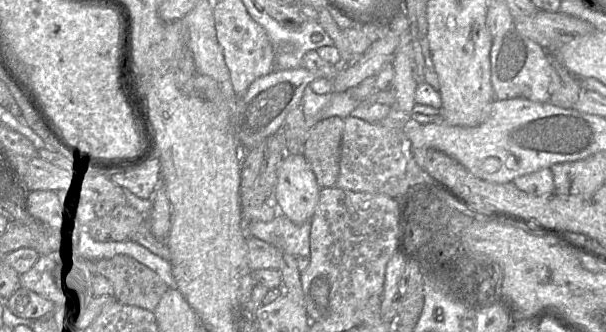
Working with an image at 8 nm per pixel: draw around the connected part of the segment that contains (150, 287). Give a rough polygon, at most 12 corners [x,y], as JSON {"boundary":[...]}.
{"boundary":[[126,254],[96,260],[118,300],[152,310],[170,288]]}

